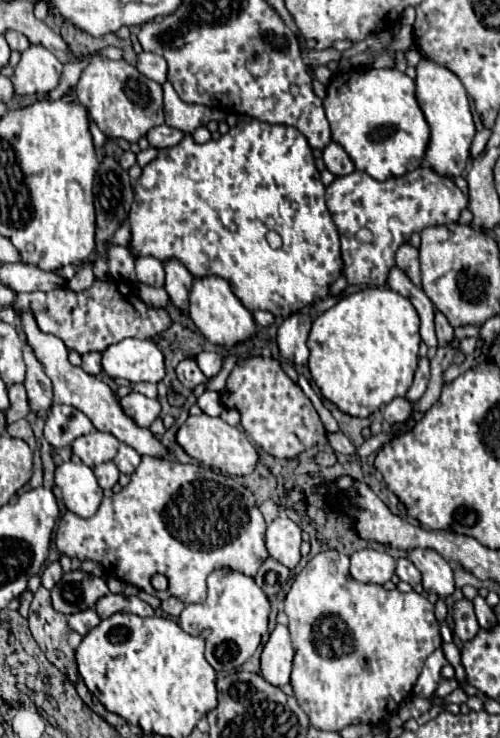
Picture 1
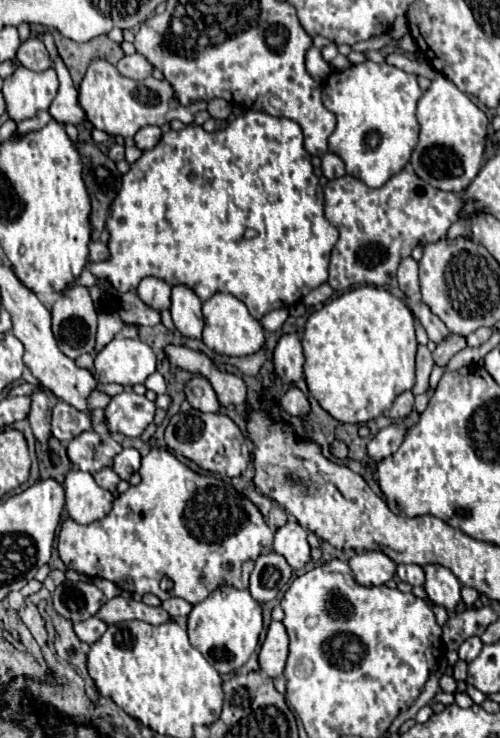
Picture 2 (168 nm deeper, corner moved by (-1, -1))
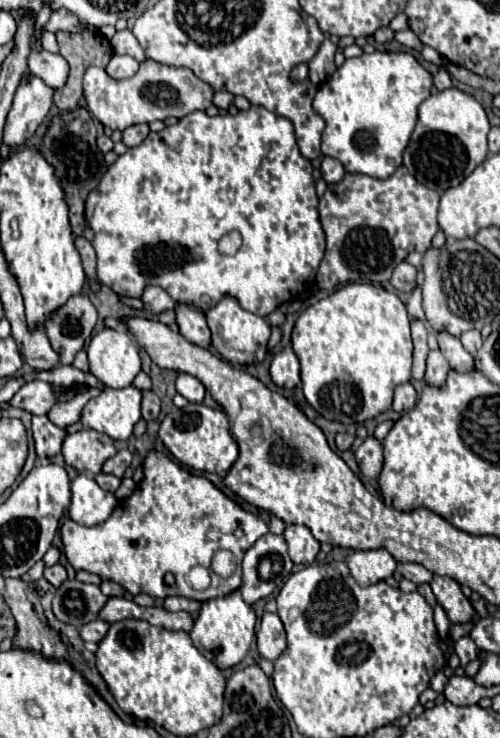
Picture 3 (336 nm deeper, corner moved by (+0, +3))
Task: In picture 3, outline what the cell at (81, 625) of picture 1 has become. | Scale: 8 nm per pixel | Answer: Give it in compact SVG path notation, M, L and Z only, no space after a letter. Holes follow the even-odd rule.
M93 620L93 622L89 622L89 624L85 624L85 626L81 628L81 638L83 638L85 642L101 642L103 636L107 634L107 630L109 630L109 624L107 624L107 622L103 622L103 620Z

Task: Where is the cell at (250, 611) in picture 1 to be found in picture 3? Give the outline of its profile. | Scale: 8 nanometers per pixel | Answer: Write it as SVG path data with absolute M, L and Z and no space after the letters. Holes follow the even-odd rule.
M235 590L227 596L203 602L199 618L195 620L195 626L189 636L191 636L193 646L207 660L211 660L219 670L233 668L247 656L247 652L251 648L251 642L255 638L255 620L257 620L255 612L251 610L249 604L243 602L241 592Z

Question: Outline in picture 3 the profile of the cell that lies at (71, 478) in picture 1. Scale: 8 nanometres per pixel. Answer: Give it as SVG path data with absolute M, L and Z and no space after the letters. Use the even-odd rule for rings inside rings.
M79 474L71 482L69 516L77 524L83 526L103 524L111 516L115 506L117 506L117 498L111 492L101 490L91 476Z

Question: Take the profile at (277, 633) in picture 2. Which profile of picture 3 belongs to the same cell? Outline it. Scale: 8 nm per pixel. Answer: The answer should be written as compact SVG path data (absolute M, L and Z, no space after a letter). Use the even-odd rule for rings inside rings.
M263 614L261 628L257 632L257 650L267 660L277 660L279 654L287 648L283 622L277 614Z

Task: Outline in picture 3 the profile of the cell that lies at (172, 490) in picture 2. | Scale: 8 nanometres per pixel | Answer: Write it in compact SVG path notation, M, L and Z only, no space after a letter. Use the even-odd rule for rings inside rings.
M151 450L147 454L143 462L143 474L145 476L137 490L127 500L119 502L109 520L105 520L103 524L89 528L67 520L61 526L63 546L71 566L75 570L97 574L103 580L113 580L133 596L169 596L169 588L163 582L165 572L173 572L177 580L173 594L199 602L237 590L241 586L243 554L257 538L269 532L267 524L259 516L245 512L237 502L229 500L207 478L187 472L157 450ZM211 528L219 532L217 540L207 538L207 532ZM217 550L229 550L237 560L237 570L229 578L221 578L211 570L211 558ZM193 566L203 566L211 574L211 584L203 592L193 590L185 580L187 572Z

